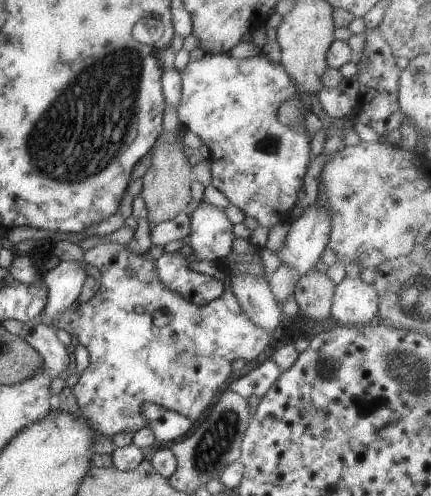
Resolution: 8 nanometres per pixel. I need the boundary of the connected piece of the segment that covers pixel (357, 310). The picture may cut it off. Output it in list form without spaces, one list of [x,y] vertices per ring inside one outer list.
[[[344,276],[333,290],[329,314],[330,321],[342,326],[360,326],[371,323],[376,320],[377,306],[378,296],[372,284],[363,282],[360,276],[355,278]]]

